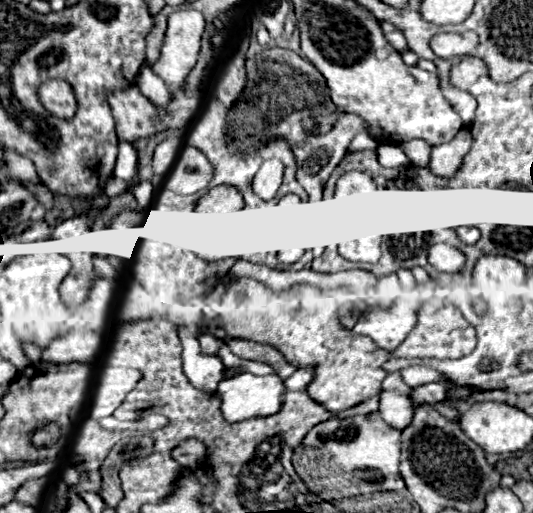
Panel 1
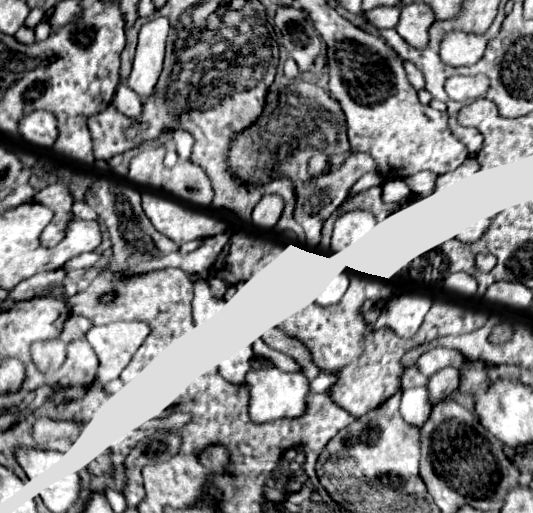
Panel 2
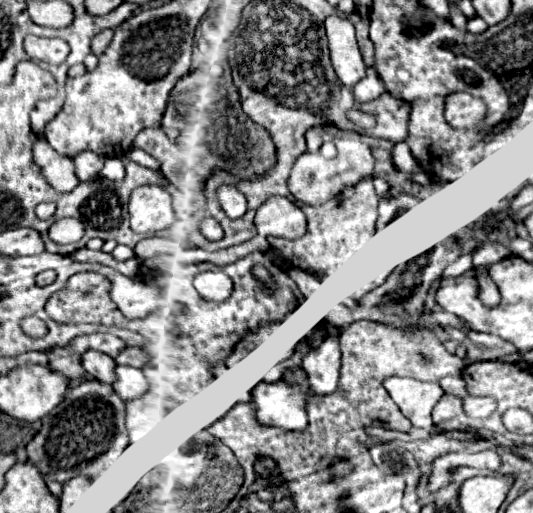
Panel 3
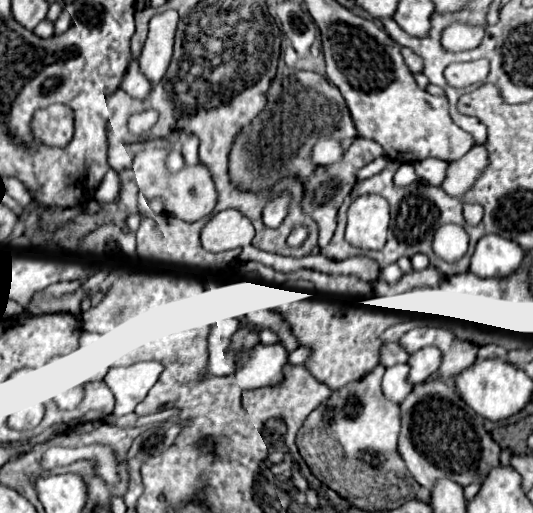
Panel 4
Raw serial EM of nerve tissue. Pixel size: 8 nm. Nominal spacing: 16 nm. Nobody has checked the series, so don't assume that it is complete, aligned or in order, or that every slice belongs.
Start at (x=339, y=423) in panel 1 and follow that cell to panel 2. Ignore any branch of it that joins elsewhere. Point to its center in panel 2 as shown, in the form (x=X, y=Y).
(x=373, y=466)

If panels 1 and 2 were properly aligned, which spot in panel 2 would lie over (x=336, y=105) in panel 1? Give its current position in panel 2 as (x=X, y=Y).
(x=351, y=144)

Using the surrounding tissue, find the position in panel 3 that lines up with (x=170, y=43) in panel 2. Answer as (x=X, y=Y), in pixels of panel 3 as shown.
(x=322, y=42)

